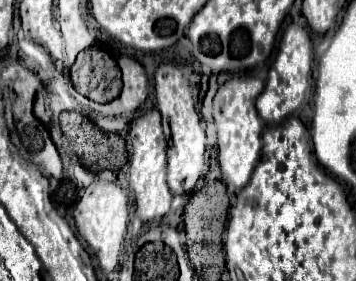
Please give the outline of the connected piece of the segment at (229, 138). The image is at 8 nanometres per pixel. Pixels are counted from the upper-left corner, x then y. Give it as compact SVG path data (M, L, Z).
M232 77L228 79L214 97L214 121L218 127L218 163L222 169L222 181L240 191L248 181L258 163L262 149L262 119L254 107L254 99L262 93L264 83L256 77Z

